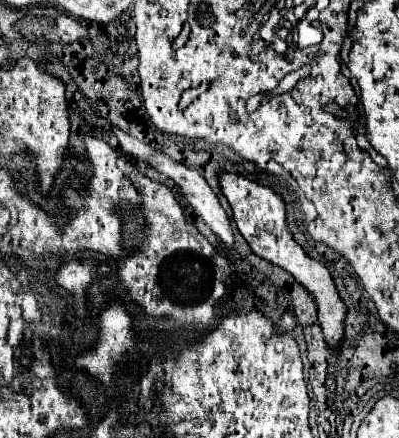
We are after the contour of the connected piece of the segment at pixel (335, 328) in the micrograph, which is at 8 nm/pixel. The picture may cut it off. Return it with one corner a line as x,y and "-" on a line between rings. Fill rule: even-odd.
220,173
220,185
222,185
222,193
226,195
226,199
232,205
234,221
238,225
238,231
248,241
252,251
258,257
262,257
262,259
266,259
274,265
280,265
282,269
292,273
316,297
318,323
328,346
331,349
336,349
344,336
346,307
338,297
336,287
332,285
332,277
330,277
326,265
306,257
302,247
292,239
292,233
286,225
286,211
284,211
282,197
278,193
274,193
272,189
268,189
268,187
262,187
254,181
248,181
248,179
232,175
232,173

